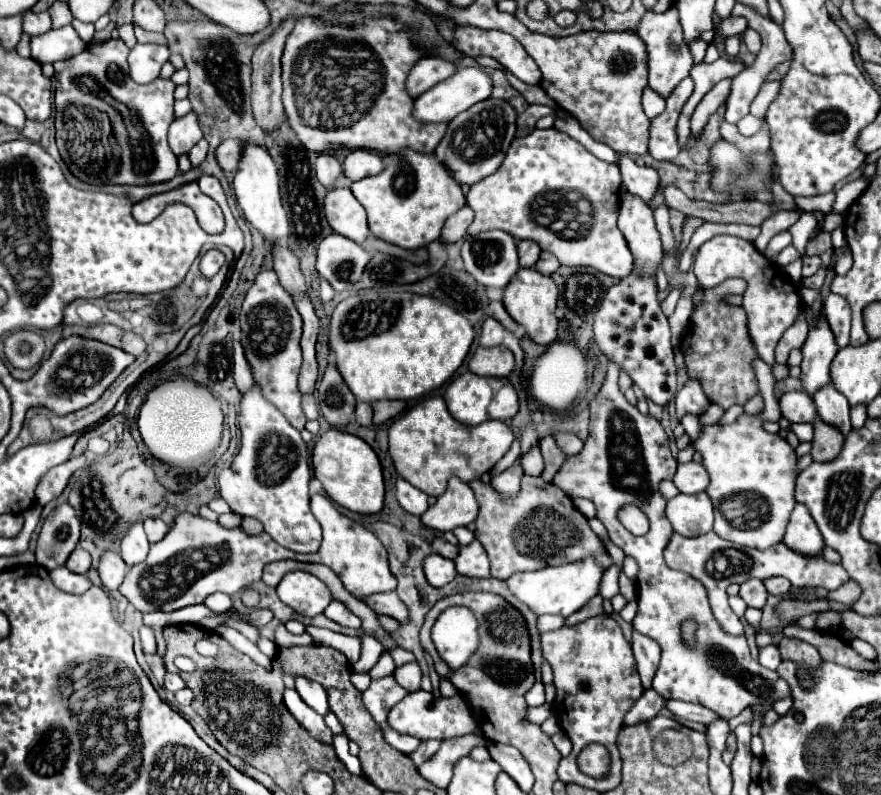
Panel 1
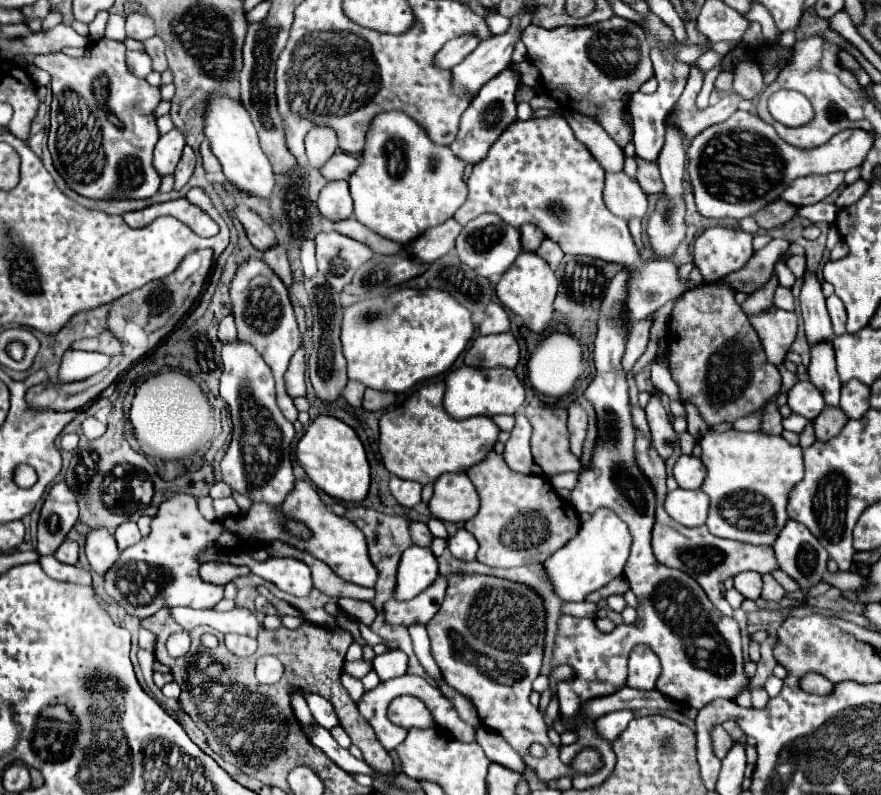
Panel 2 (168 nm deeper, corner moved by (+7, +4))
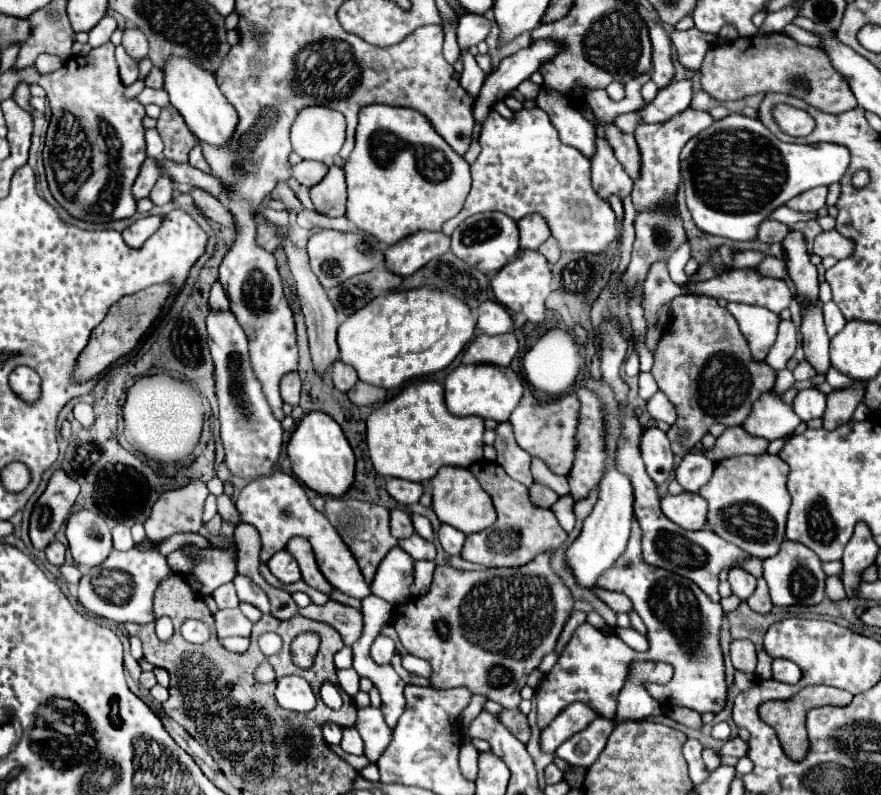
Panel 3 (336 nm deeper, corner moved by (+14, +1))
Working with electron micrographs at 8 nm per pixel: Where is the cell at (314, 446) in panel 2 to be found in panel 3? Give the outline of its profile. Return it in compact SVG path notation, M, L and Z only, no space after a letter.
M324 412L306 414L296 426L286 450L292 462L292 472L320 496L340 498L350 490L356 472L356 458L342 428L328 414Z

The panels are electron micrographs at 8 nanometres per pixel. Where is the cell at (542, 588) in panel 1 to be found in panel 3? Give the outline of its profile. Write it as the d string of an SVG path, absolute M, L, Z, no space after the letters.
M610 468L600 482L600 496L594 510L584 520L578 538L566 550L566 566L582 588L594 588L598 578L608 568L612 568L618 556L622 556L622 552L626 550L626 544L630 538L632 502L634 502L634 496L632 496L630 480L624 474L620 474L616 468Z

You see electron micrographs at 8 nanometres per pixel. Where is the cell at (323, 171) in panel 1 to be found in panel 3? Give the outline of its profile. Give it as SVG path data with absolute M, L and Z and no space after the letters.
M304 108L296 122L292 124L292 150L302 158L302 160L318 160L318 162L326 162L332 164L332 158L338 154L338 150L344 144L344 130L346 130L346 122L344 116L336 110L330 108Z

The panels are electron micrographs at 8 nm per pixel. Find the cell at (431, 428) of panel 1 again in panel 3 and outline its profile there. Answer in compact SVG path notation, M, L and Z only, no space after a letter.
M436 380L410 382L392 400L374 408L368 416L366 442L372 464L380 476L430 480L442 466L468 468L482 460L484 420L478 416L452 416L444 404L444 386Z

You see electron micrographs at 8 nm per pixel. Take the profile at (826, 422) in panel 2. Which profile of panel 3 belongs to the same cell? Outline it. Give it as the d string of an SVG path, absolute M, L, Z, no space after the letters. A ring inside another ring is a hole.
M854 382L846 390L834 390L832 394L828 394L826 412L822 416L822 420L824 420L822 428L834 430L834 428L842 426L844 422L848 422L852 418L854 408L858 406L858 400L862 400L862 392L864 392L864 382ZM854 388L856 388L856 404L854 404Z

